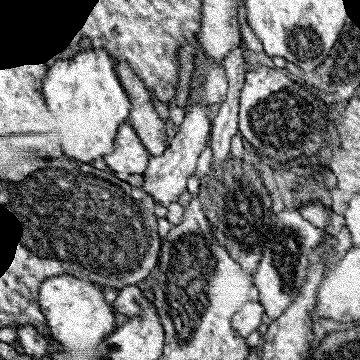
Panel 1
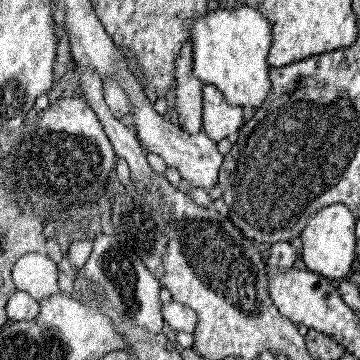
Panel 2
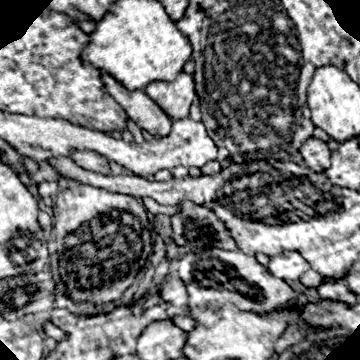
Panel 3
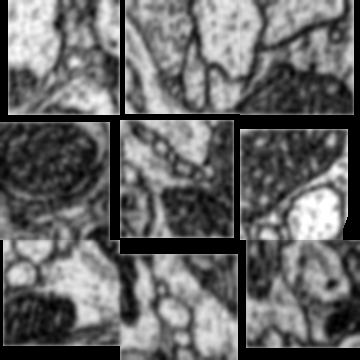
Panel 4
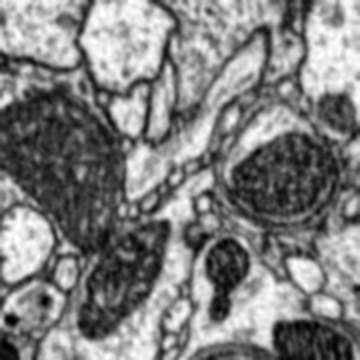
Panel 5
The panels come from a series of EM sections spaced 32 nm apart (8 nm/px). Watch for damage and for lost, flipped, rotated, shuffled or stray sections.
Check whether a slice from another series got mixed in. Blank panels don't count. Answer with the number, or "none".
none

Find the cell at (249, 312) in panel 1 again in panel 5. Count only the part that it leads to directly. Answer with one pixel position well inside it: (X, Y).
(178, 315)

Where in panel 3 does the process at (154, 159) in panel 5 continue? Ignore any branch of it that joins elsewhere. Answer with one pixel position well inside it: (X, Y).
(186, 144)

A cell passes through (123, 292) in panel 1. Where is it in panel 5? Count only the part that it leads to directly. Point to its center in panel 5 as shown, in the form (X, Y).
(66, 274)

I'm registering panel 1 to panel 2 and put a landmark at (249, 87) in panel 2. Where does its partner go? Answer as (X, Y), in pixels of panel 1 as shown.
(86, 142)

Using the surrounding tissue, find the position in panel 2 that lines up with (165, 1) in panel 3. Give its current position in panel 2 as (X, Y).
(278, 42)

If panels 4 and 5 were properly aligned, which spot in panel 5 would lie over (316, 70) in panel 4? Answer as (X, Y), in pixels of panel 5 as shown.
(24, 98)

